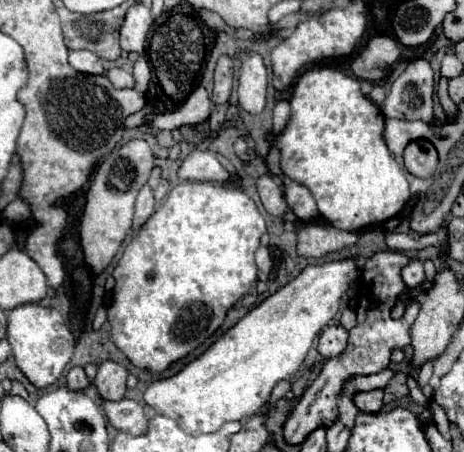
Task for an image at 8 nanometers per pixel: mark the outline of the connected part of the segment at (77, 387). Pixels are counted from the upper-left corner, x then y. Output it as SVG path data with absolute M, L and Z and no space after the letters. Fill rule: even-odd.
M73 367L69 373L67 373L67 387L73 389L73 391L83 391L91 385L91 381L87 379L85 371L81 367Z

